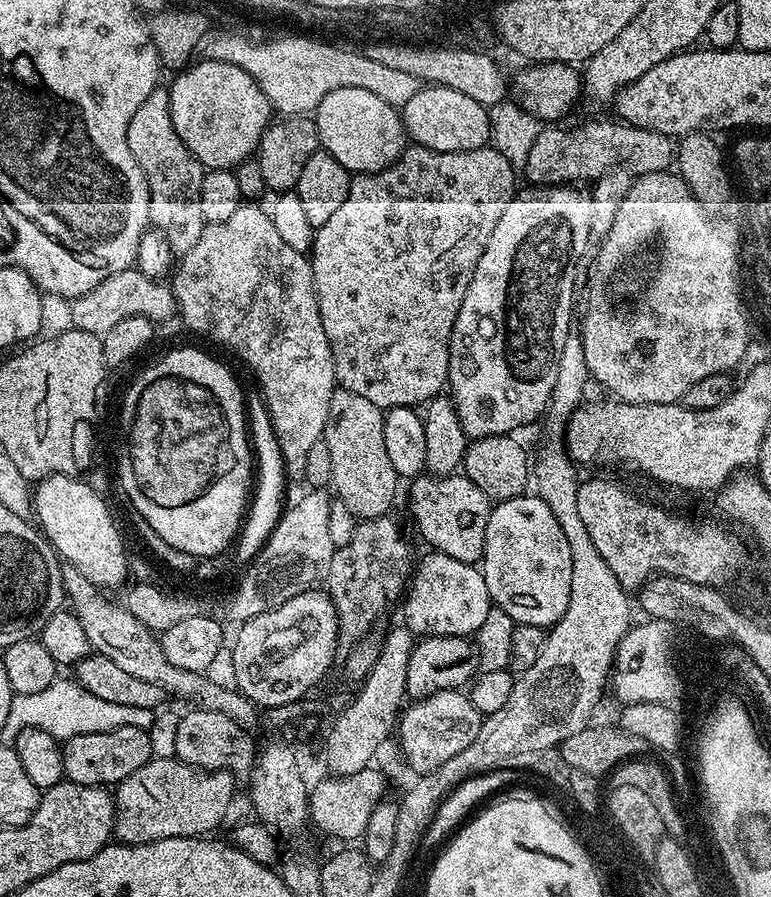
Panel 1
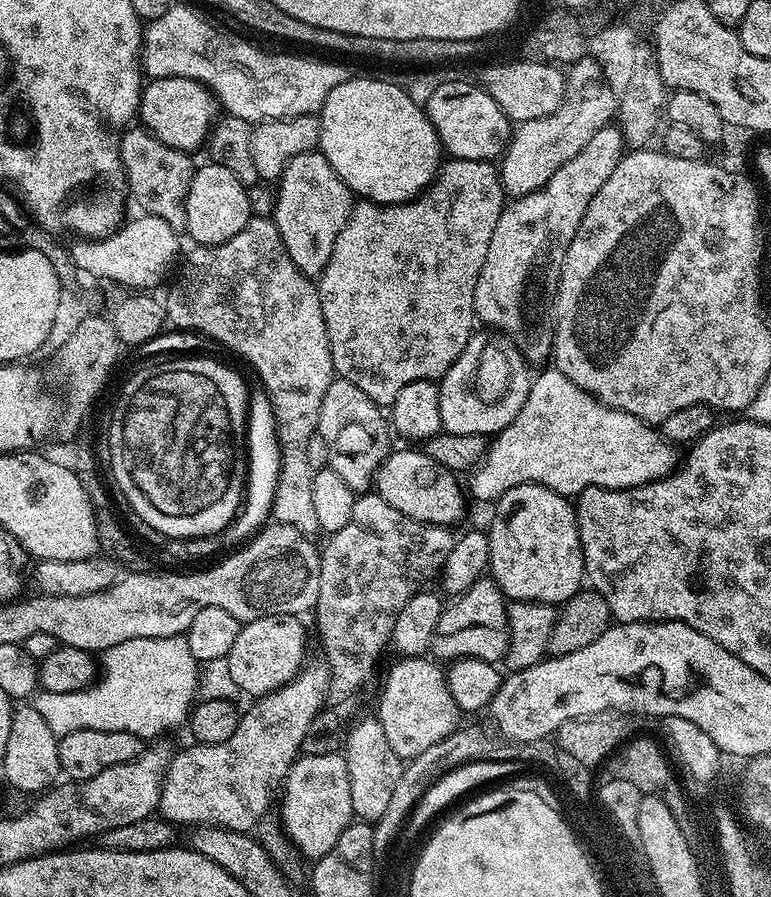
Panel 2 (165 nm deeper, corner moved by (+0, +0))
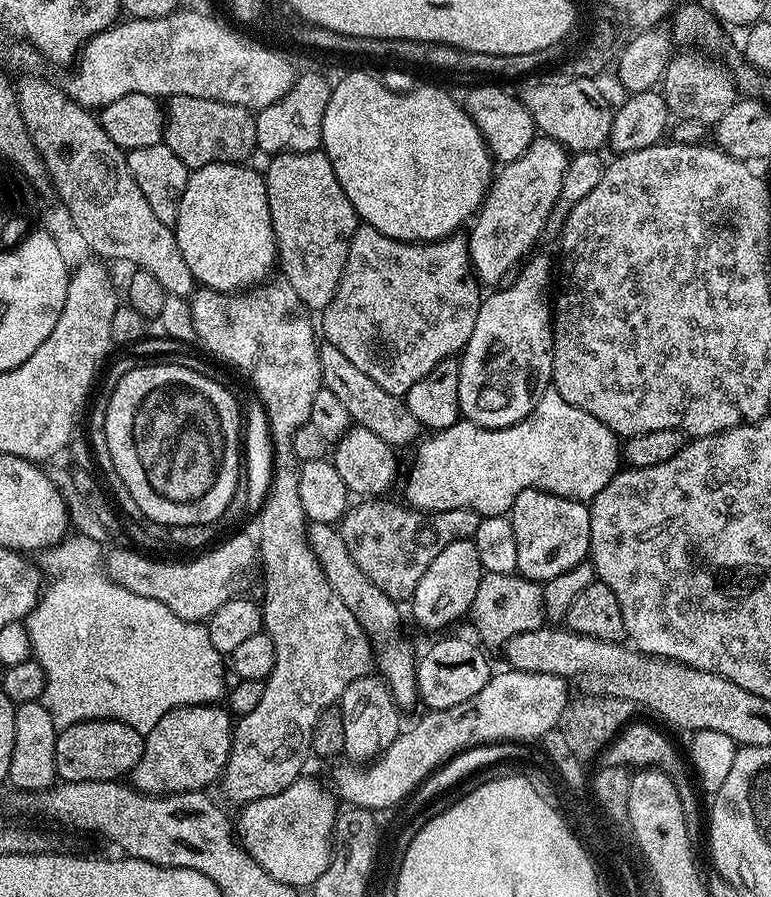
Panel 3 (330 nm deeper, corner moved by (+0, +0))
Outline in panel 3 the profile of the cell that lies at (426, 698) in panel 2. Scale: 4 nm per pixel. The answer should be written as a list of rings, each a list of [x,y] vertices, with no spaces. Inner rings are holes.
[[[309,523],[306,531],[308,533],[308,545],[312,548],[314,558],[318,558],[318,566],[322,566],[322,570],[326,574],[326,582],[330,582],[334,594],[338,594],[338,598],[342,598],[342,603],[350,609],[350,614],[354,614],[354,618],[358,618],[358,626],[362,626],[362,630],[369,640],[378,647],[374,664],[384,683],[388,685],[397,707],[401,710],[417,707],[417,657],[412,656],[412,648],[406,641],[395,640],[400,632],[401,605],[388,597],[358,568],[350,556],[350,551],[346,548],[342,534],[336,524]]]

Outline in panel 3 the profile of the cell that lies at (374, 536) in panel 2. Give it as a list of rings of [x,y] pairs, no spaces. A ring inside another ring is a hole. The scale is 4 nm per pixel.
[[[364,500],[360,505],[353,505],[339,525],[343,542],[346,544],[350,556],[360,570],[376,586],[392,600],[397,602],[411,601],[414,590],[418,586],[418,581],[422,579],[422,574],[430,567],[430,562],[450,546],[450,542],[459,540],[471,540],[475,537],[482,517],[469,508],[455,508],[454,510],[442,510],[441,512],[421,512],[419,508],[403,506],[386,502],[387,500]]]

